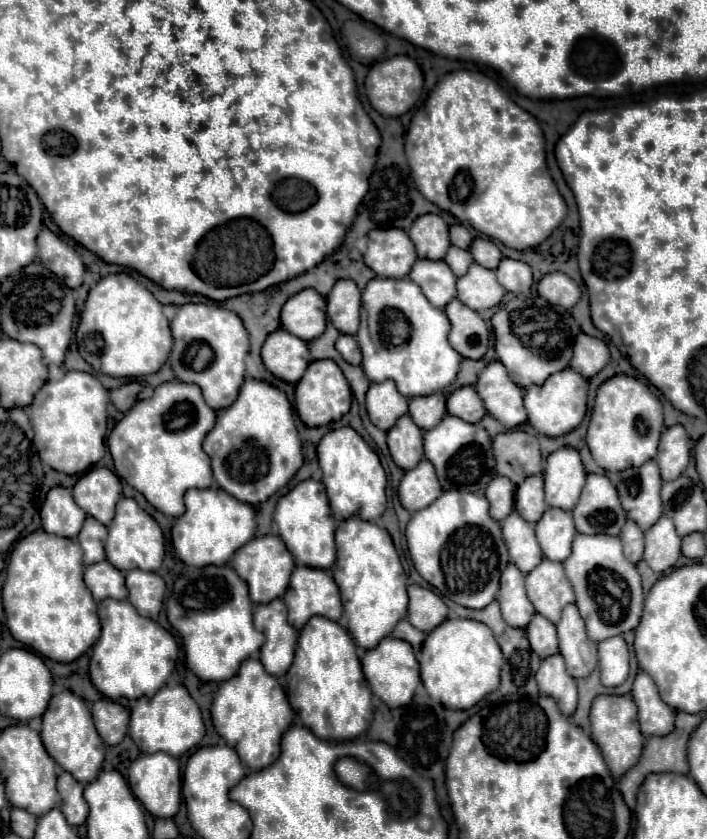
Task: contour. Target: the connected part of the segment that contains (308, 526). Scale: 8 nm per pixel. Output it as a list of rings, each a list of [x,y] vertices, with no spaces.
[[[306,479],[298,483],[290,493],[286,493],[276,509],[274,509],[274,521],[278,525],[278,533],[294,559],[308,567],[320,567],[330,569],[336,561],[336,545],[334,545],[334,519],[330,515],[330,505],[326,497],[326,489],[322,483],[314,479]]]

